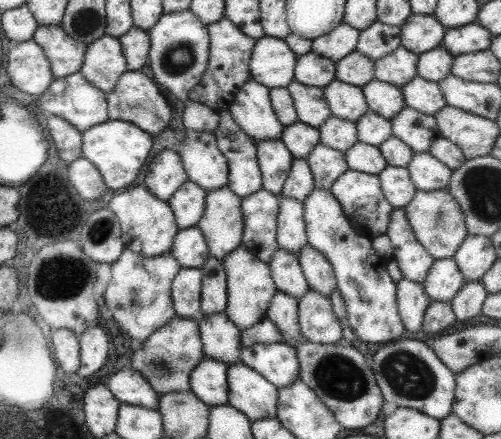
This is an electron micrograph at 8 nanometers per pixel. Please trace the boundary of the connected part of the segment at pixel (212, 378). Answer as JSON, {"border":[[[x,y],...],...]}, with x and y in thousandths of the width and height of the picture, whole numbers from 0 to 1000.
{"border":[[[407,815],[377,852],[377,886],[409,923],[449,923],[455,907],[451,845],[457,829]]]}

